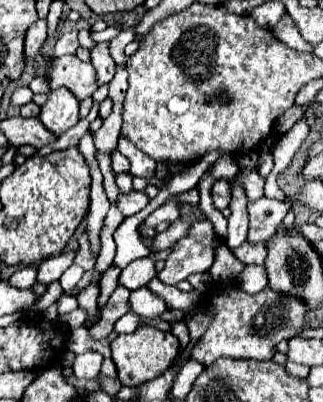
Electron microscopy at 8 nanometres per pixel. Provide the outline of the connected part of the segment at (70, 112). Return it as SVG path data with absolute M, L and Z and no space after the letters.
M58 88L48 94L48 102L42 106L40 122L56 136L66 132L68 128L76 126L80 120L78 116L78 100L70 90Z

